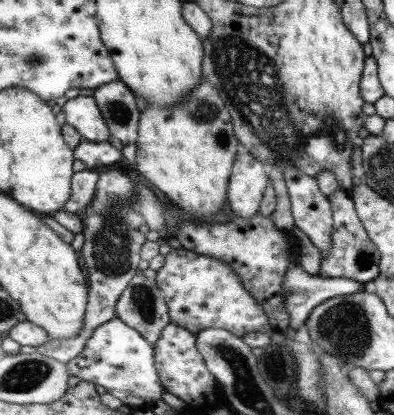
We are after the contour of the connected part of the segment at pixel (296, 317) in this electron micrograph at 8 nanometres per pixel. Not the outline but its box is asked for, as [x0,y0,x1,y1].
[282,264,364,331]

